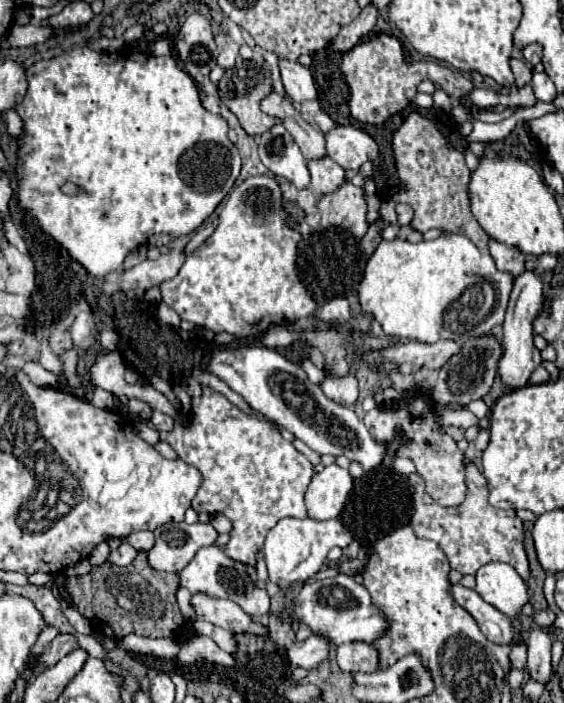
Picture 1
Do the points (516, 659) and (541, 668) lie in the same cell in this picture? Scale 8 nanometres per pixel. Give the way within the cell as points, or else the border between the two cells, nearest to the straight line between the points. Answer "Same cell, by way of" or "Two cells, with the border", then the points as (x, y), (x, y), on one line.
Two cells, with the border (524, 669), (528, 658), (528, 646), (526, 642)

